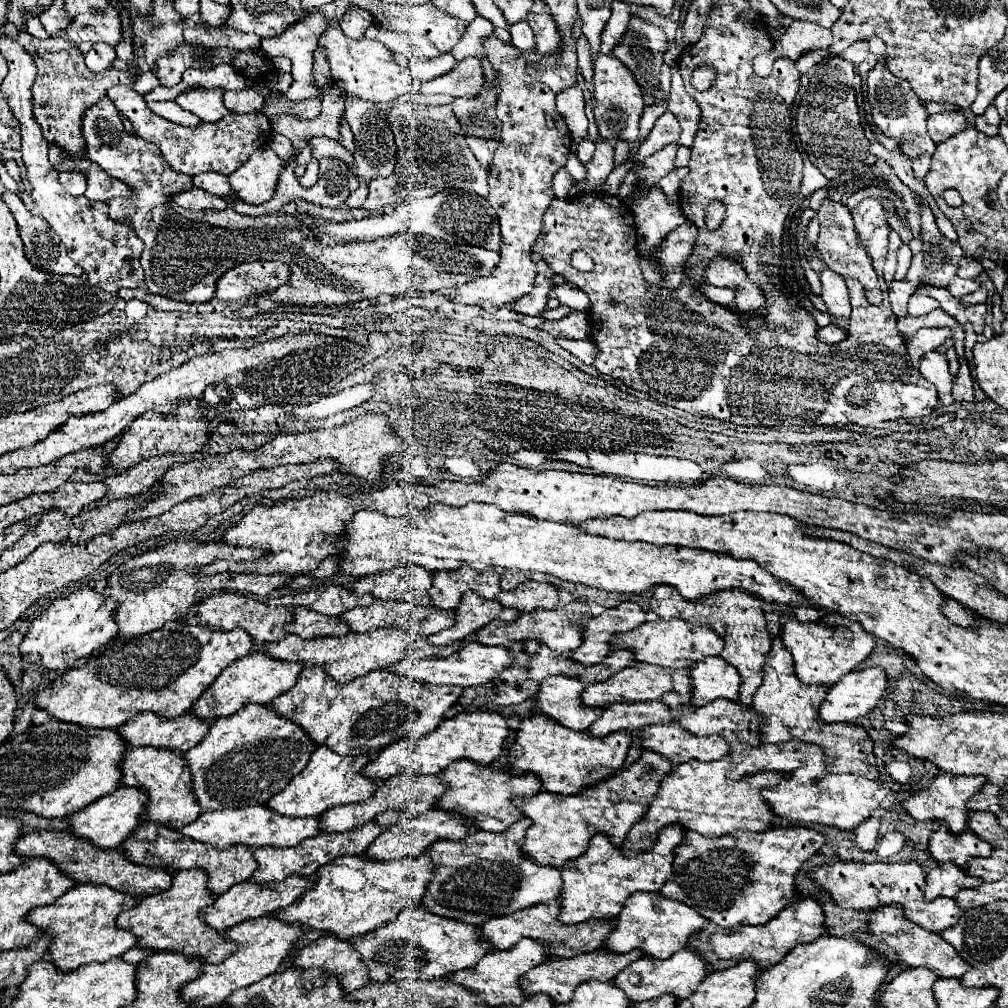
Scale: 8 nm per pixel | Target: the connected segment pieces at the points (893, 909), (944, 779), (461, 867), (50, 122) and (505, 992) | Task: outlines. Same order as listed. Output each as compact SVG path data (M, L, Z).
M888 905L888 907L878 907L872 911L872 915L866 919L868 931L878 937L880 941L884 941L890 949L896 951L898 959L906 965L906 967L928 967L932 969L938 977L942 979L960 979L970 967L960 959L960 955L956 953L954 947L950 947L944 939L940 939L940 935L930 933L914 923L910 923L908 919L904 919L902 909L896 905Z
M940 773L934 777L934 781L930 783L930 787L926 787L922 793L918 795L912 795L908 797L906 801L902 801L902 807L904 811L916 819L916 821L928 821L928 819L938 819L938 821L944 821L948 825L948 831L950 833L962 833L964 827L966 827L966 815L968 815L968 809L966 809L966 801L976 793L980 791L980 787L986 783L986 777L982 775L972 775L972 777L966 777L966 775L946 775L946 773Z
M474 831L462 841L438 841L426 849L434 865L434 879L428 883L422 905L448 919L480 925L486 919L510 915L558 899L562 879L556 867L538 867L524 859L516 845L508 843L506 833Z
M20 31L18 43L22 43L26 51L30 51L30 55L34 57L34 65L38 69L36 81L32 85L32 111L34 119L42 127L44 139L50 145L60 147L68 157L80 157L80 159L88 157L86 143L82 139L82 115L90 107L94 107L94 103L98 103L98 99L102 99L102 95L106 95L110 87L122 83L128 85L132 83L134 75L118 69L110 69L100 75L88 71L88 67L84 65L84 55L78 51L78 47L74 47L74 43L64 43L64 39L60 37L42 41L26 31Z
M522 939L518 943L518 947L514 947L512 951L490 951L488 955L484 955L474 967L470 969L462 969L462 971L454 971L454 975L446 975L448 981L462 985L464 989L476 993L482 997L482 1001L488 1007L500 1007L500 1005L520 1005L524 1001L524 993L520 989L520 977L530 971L532 967L536 967L538 963L542 963L542 959L546 959L546 947L542 947L540 943L534 943L534 939Z

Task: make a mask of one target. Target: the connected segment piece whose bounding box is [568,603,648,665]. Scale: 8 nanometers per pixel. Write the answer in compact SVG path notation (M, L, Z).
M622 603L614 609L606 609L602 615L592 617L584 623L582 645L568 657L582 665L600 663L606 657L606 651L610 651L610 637L620 631L640 627L646 617L648 613L644 613L636 603Z

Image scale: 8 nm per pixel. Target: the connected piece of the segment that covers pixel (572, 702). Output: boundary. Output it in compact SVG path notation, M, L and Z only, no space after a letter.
M546 677L540 683L538 695L534 695L534 711L574 731L586 731L600 717L602 709L582 705L582 691L584 683L574 677Z

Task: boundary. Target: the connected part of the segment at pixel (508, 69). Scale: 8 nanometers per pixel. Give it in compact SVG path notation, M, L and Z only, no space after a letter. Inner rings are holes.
M492 33L490 37L484 37L482 45L484 45L484 53L490 59L490 63L496 71L498 83L500 83L500 93L498 93L498 101L496 101L496 115L502 121L502 133L500 133L500 147L496 149L494 163L490 167L490 175L488 175L490 193L486 197L490 201L490 205L494 207L494 211L498 213L498 221L500 221L500 233L502 233L500 263L496 265L496 269L488 277L476 277L474 281L468 281L462 287L448 289L448 299L458 299L458 301L462 299L462 305L480 305L488 313L494 313L494 309L500 309L508 303L518 301L522 295L530 293L534 287L536 265L532 263L532 257L530 257L532 245L534 245L536 237L540 235L542 215L544 215L546 207L550 205L550 201L554 199L552 177L558 169L564 167L572 143L570 143L568 127L566 127L562 115L556 111L556 95L550 91L550 87L534 81L528 75L524 55L518 49L514 49L512 45L502 43L496 37L496 33Z

